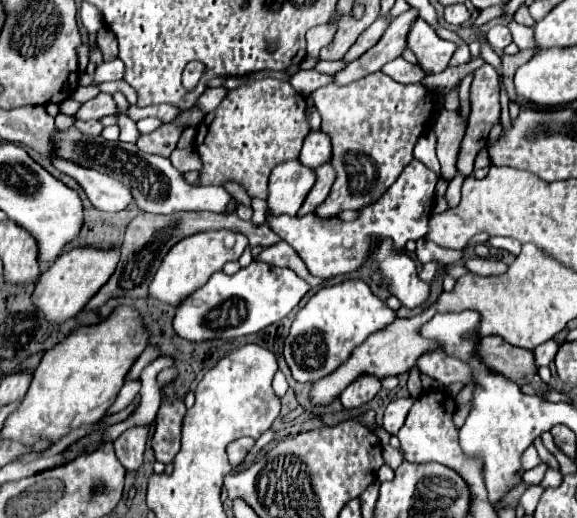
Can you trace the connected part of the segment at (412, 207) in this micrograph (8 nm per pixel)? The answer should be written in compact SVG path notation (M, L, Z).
M412 160L402 170L398 180L382 194L382 198L360 208L358 218L352 222L342 222L340 218L320 218L318 214L308 214L304 218L266 216L266 220L270 226L274 226L274 230L278 230L278 236L282 236L282 240L298 252L314 276L334 278L338 274L354 272L366 260L370 238L392 238L398 250L404 248L408 240L424 238L428 230L428 218L432 214L436 182L438 176L432 170L428 170L418 160Z

